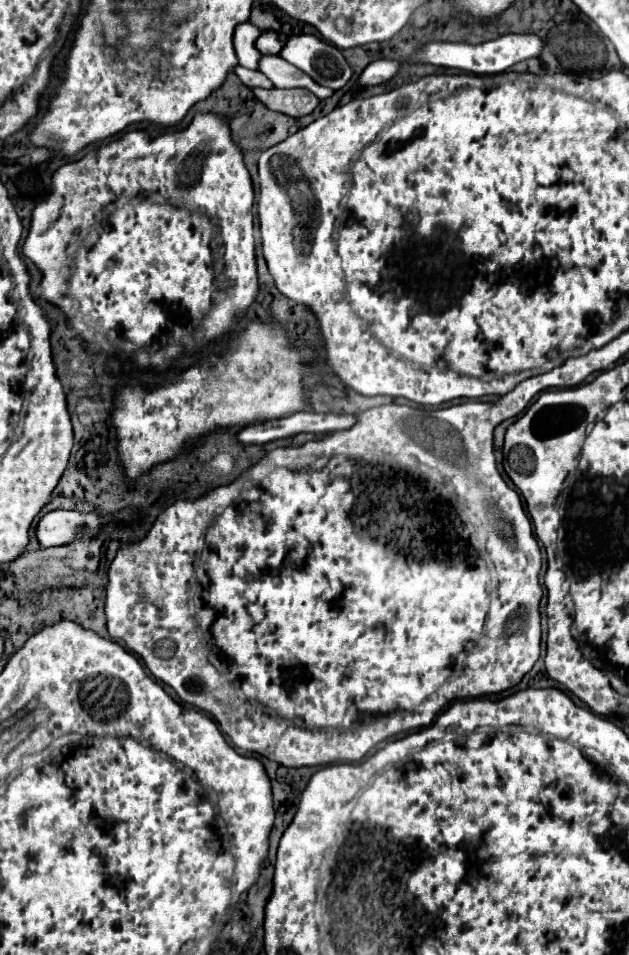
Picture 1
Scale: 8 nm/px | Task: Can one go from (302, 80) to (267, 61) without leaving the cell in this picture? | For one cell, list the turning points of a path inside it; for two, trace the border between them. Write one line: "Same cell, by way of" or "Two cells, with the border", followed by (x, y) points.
Same cell, by way of (282, 79)

